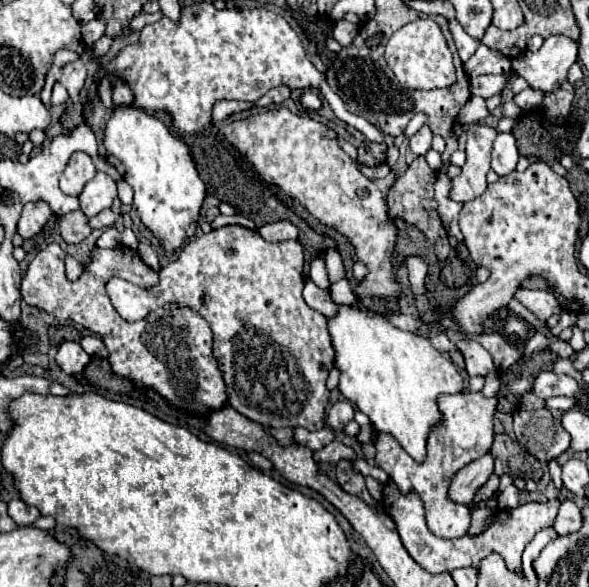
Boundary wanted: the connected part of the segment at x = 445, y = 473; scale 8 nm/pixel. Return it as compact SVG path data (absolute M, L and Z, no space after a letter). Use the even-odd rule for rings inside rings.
M461 391L455 395L439 395L437 407L441 419L431 427L427 437L427 455L423 463L413 461L405 449L395 441L389 433L377 433L375 437L375 465L381 467L401 489L403 495L415 491L425 507L427 527L433 535L443 539L457 539L463 537L469 529L471 521L471 507L455 503L449 497L449 485L457 471L465 465L483 457L491 451L493 445L493 413L497 411L497 397L485 397L483 393L469 393Z

